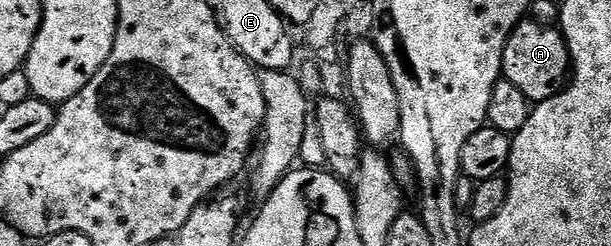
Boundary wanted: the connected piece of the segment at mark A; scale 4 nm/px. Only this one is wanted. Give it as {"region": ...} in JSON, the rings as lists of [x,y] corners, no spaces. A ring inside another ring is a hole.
{"region":[[[523,19],[517,24],[502,51],[502,76],[520,89],[531,102],[541,102],[562,91],[571,71],[570,51],[566,37],[557,27],[538,20]]]}

